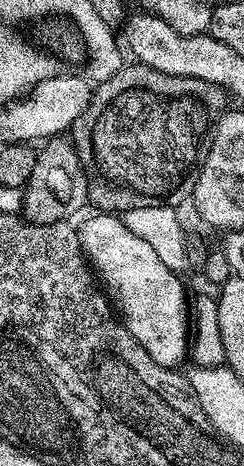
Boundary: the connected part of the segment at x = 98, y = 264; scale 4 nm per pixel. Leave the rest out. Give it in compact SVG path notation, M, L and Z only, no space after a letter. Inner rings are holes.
M96 215L79 224L81 249L139 346L143 346L159 366L177 366L191 347L191 300L185 297L182 277L165 266L155 250L137 237L120 215Z

